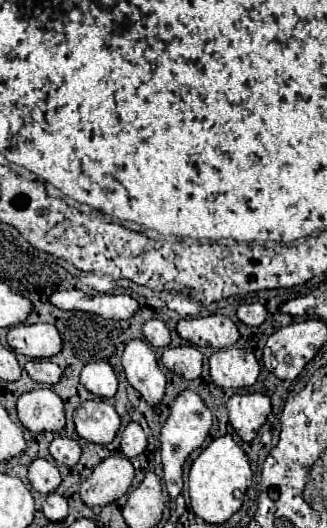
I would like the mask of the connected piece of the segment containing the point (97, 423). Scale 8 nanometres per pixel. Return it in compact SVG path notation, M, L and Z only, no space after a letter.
M86 400L74 412L80 438L94 444L110 444L120 428L120 416L106 400Z

